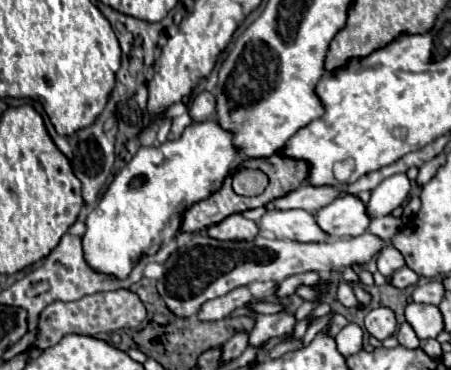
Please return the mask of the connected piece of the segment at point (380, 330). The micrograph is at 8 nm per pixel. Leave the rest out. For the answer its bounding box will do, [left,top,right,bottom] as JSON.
[365,306,397,340]

